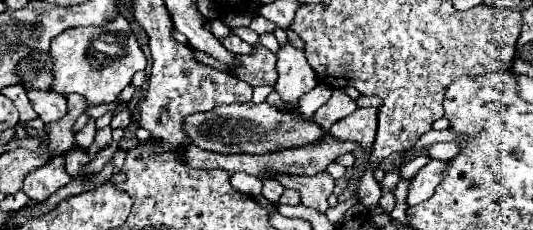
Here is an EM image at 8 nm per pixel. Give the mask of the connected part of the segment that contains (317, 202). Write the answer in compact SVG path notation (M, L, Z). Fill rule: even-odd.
M320 172L316 176L284 176L278 174L274 176L284 188L292 188L300 194L300 200L304 206L318 210L324 214L328 206L328 196L334 190L334 178L328 176L326 172Z

